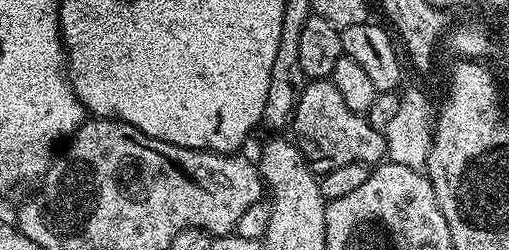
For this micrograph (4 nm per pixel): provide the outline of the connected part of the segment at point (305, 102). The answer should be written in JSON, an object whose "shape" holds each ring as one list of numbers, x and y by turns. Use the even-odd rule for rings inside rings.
{"shape":[[314,79,307,84,296,107,292,137,316,175,357,161,374,167,387,160,385,132,372,127,369,116,352,111,329,79]]}

